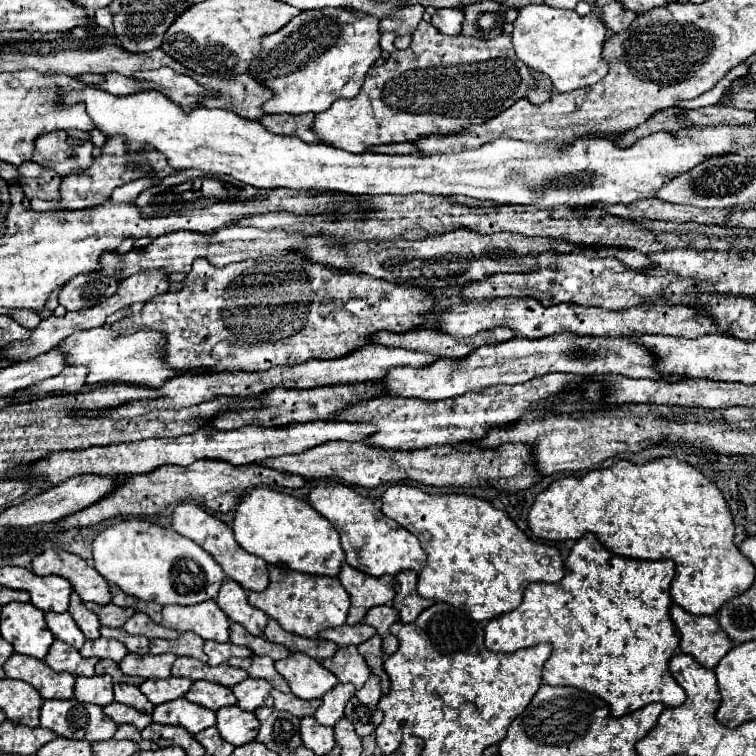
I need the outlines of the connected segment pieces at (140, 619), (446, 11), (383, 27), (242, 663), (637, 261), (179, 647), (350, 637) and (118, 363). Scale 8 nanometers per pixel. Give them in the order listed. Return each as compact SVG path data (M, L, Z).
M136 612L124 626L122 626L128 634L140 634L146 638L176 638L178 632L172 628L164 628L162 624L152 622L146 614Z
M440 8L432 16L432 26L436 30L440 30L442 34L456 36L456 34L460 34L462 20L464 20L464 12L462 10L456 10L456 8Z
M414 4L414 6L406 6L404 14L400 14L400 22L392 22L392 18L380 20L380 34L392 32L396 36L404 36L404 34L414 34L418 22L422 20L424 14L424 6Z
M250 656L246 660L240 660L240 658L230 658L228 660L230 666L236 666L236 668L244 668L250 676L254 678L264 678L268 680L276 690L280 692L290 692L290 686L288 682L276 672L274 668L274 660L268 658L268 656Z
M610 248L610 254L618 254L620 260L626 262L626 266L632 266L632 268L648 268L648 258L638 252L638 250L616 250L616 248Z
M182 632L176 640L150 640L152 654L172 652L176 656L190 656L200 662L208 662L208 656L202 650L204 640L194 632Z
M342 624L338 628L328 628L328 630L322 630L318 634L318 638L322 640L330 640L330 642L336 642L338 646L360 646L362 642L366 642L368 638L372 638L376 634L376 628L368 626L368 624L356 624L356 626L350 626L350 624Z
M110 328L76 330L72 336L64 338L56 348L64 354L68 366L88 368L86 384L90 386L100 382L162 386L168 378L178 374L160 358L164 352L164 336L154 330L136 330L136 328L120 332L112 332Z

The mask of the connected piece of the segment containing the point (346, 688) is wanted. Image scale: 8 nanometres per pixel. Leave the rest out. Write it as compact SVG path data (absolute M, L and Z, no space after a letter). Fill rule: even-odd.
M338 682L330 692L324 694L322 706L316 710L314 716L318 718L318 722L324 724L324 726L334 726L342 718L344 706L352 698L354 692L356 692L356 688L352 684Z

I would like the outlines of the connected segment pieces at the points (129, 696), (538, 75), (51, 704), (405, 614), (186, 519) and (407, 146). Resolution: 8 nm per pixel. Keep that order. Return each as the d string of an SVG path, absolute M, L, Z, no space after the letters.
M114 684L114 700L126 706L132 706L144 714L152 714L154 704L140 692L140 688L130 684Z
M530 69L532 76L536 80L536 86L528 92L526 98L530 100L533 104L542 104L546 100L550 99L552 95L553 86L551 80L545 74L541 72L536 72L535 70Z
M44 700L40 726L54 730L58 736L86 742L110 740L118 728L100 706L76 700Z
M404 570L394 576L394 604L400 612L402 622L414 622L428 606L432 606L432 600L424 600L416 594L416 578L418 574L414 570Z
M184 502L184 504L178 504L174 514L172 514L172 528L194 540L198 546L202 546L214 560L216 564L224 570L224 574L232 580L236 580L244 590L254 590L254 592L262 592L268 588L268 570L266 570L266 562L260 560L258 556L252 556L248 554L246 550L242 550L236 540L234 540L234 534L232 530L218 518L214 518L212 514L208 514L206 510L202 510L198 504L190 504L190 502Z
M408 142L372 146L372 148L368 148L368 152L384 154L418 154L418 150L414 144Z

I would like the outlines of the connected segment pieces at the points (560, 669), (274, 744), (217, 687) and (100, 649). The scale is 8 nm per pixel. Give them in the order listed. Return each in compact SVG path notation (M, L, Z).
M588 532L570 550L570 556L566 558L566 574L560 582L528 584L518 608L496 616L486 624L486 648L492 652L516 652L540 642L550 642L554 652L542 668L542 682L550 686L574 686L596 694L608 702L612 716L616 718L652 702L662 702L664 706L680 706L686 694L668 672L668 662L678 648L678 632L668 618L668 606L672 604L670 582L674 578L674 568L676 566L672 560L650 562L616 556L604 548L594 534Z
M256 708L254 714L260 722L256 740L262 742L266 748L280 754L282 750L302 746L302 740L298 734L300 718L288 712L280 712L276 708Z
M196 680L186 694L186 700L200 704L204 708L210 708L214 712L220 710L222 706L236 704L236 698L230 688L224 688L222 684L208 682L208 680Z
M96 638L88 640L82 648L80 654L84 658L110 658L114 662L122 662L122 658L128 654L128 650L118 642L118 640L106 640L106 638Z

